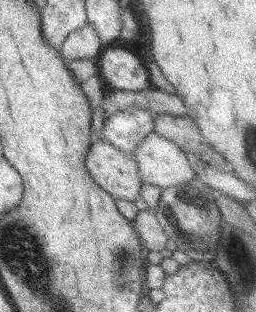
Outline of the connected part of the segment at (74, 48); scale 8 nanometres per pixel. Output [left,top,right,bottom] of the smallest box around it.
[61,23,104,60]

